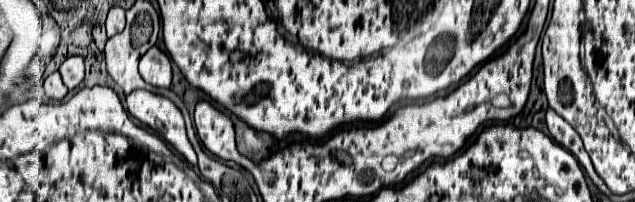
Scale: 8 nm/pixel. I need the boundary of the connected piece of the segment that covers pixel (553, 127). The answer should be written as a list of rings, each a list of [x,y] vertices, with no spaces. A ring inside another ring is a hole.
[[[548,109],[546,111],[546,125],[548,125],[548,131],[552,135],[552,139],[556,143],[560,143],[564,149],[568,149],[582,167],[592,167],[592,161],[588,159],[584,147],[582,147],[582,139],[580,135],[562,119],[556,115],[556,111]]]

